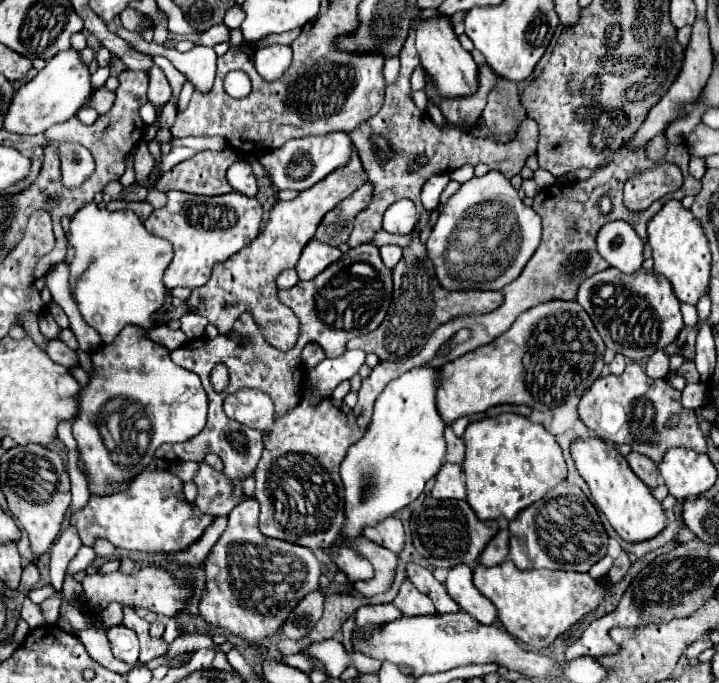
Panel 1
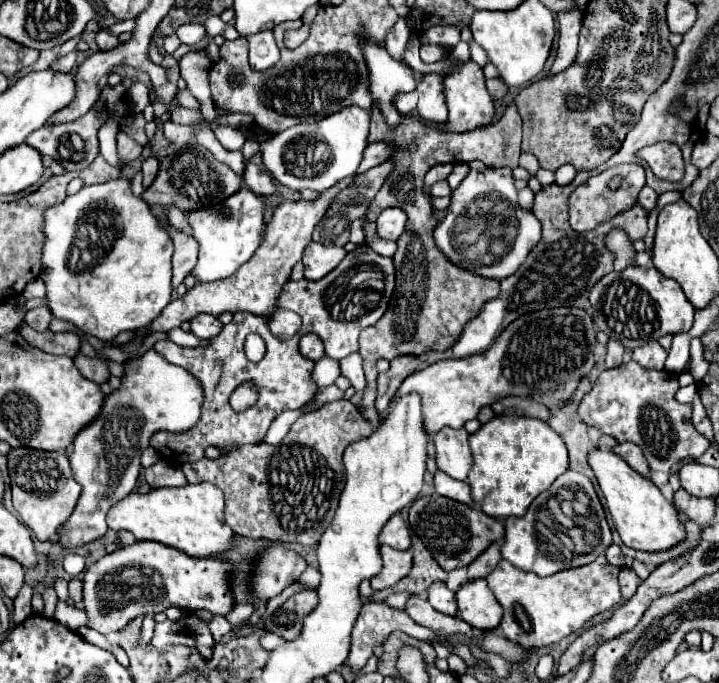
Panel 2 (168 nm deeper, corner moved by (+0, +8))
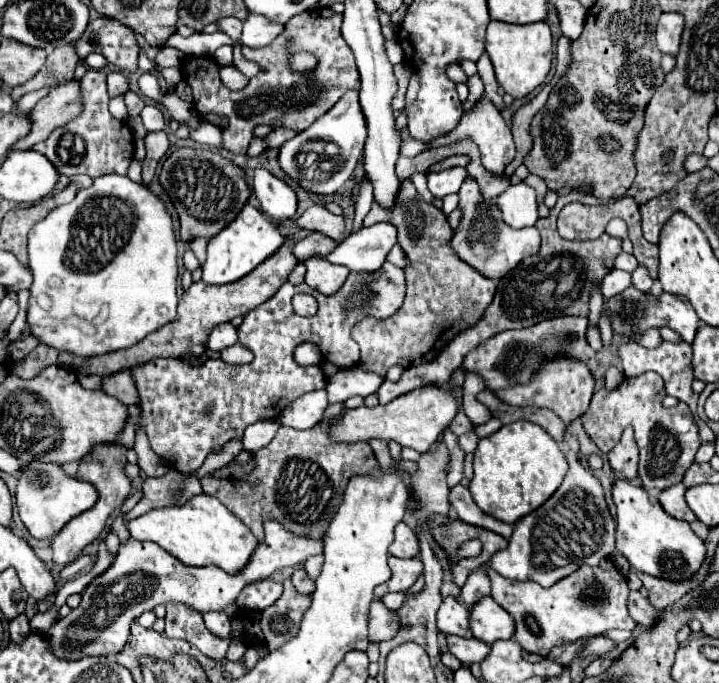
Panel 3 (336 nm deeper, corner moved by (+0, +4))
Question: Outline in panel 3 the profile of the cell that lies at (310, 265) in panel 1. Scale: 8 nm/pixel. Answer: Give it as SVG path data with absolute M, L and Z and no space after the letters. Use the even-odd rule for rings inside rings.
M310 257L304 261L304 265L306 265L306 283L324 295L336 293L348 277L348 267L334 265L324 257Z

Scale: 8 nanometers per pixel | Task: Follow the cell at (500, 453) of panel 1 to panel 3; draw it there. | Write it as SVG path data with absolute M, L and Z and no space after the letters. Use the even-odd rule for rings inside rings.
M520 419L478 441L474 451L474 477L468 489L486 515L512 525L540 507L560 487L566 471L568 463L558 443L542 427Z

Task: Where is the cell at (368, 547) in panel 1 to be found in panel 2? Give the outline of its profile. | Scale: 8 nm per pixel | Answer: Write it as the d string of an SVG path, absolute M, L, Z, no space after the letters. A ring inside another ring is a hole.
M382 545L382 559L384 559L384 569L380 575L376 575L370 583L372 589L386 589L404 579L410 569L412 569L412 551L398 551L392 547Z

